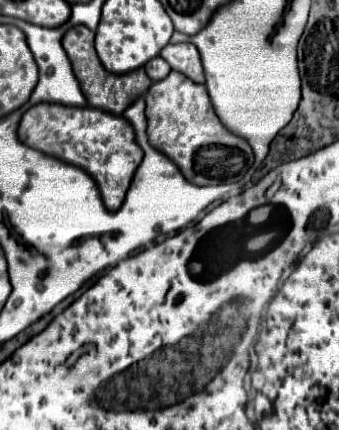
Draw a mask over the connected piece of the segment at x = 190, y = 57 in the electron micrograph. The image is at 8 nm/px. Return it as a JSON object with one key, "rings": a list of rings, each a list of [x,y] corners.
{"rings":[[[168,44],[160,56],[170,64],[172,70],[186,74],[190,80],[204,84],[204,72],[202,72],[202,64],[200,64],[200,56],[194,44]]]}

